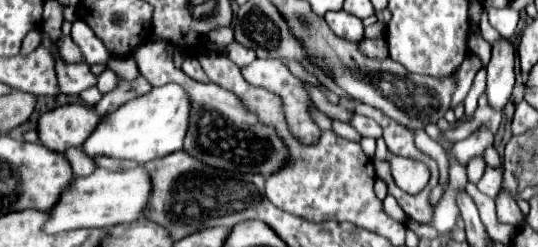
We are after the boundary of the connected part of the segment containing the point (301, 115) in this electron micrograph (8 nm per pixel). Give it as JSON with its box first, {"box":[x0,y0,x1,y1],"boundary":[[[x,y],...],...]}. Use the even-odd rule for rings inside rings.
{"box":[242,60,322,146],"boundary":[[[254,60],[250,66],[242,68],[242,76],[246,78],[246,82],[250,82],[254,86],[260,86],[260,88],[266,88],[266,90],[270,90],[272,94],[276,94],[280,98],[280,102],[284,104],[288,130],[294,134],[294,138],[298,138],[298,142],[302,142],[306,146],[318,142],[322,130],[318,128],[318,124],[314,122],[314,118],[310,114],[310,110],[314,106],[312,96],[304,88],[304,82],[300,78],[296,78],[280,60]]]}

